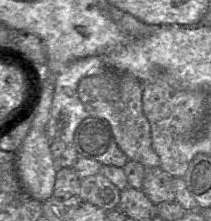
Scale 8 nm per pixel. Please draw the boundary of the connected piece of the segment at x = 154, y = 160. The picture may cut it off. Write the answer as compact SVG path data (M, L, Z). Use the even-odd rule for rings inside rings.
M104 63L102 72L79 81L78 96L89 116L109 123L118 146L128 160L146 168L160 167L159 156L152 144L150 123L143 112L143 83L140 80L130 74L115 71Z

